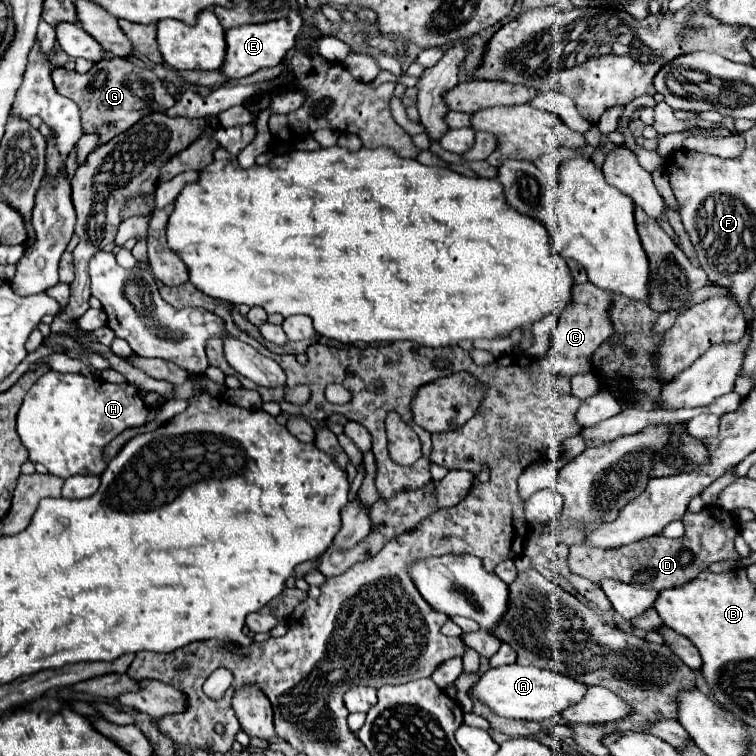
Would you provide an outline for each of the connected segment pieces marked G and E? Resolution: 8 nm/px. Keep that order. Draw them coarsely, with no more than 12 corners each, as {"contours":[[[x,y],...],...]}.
{"contours":[[[111,58],[85,74],[57,68],[97,146],[175,98],[153,70]],[[299,10],[225,34],[223,72],[245,78],[295,46]]]}

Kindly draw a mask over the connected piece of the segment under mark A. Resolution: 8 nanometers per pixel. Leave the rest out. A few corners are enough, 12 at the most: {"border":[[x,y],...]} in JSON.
{"border":[[509,664],[471,690],[499,716],[561,716],[587,684]]}

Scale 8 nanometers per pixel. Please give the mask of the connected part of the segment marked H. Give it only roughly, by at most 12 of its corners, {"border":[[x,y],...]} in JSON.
{"border":[[51,370],[17,432],[59,478],[103,474],[105,446],[145,424],[131,384]]}

